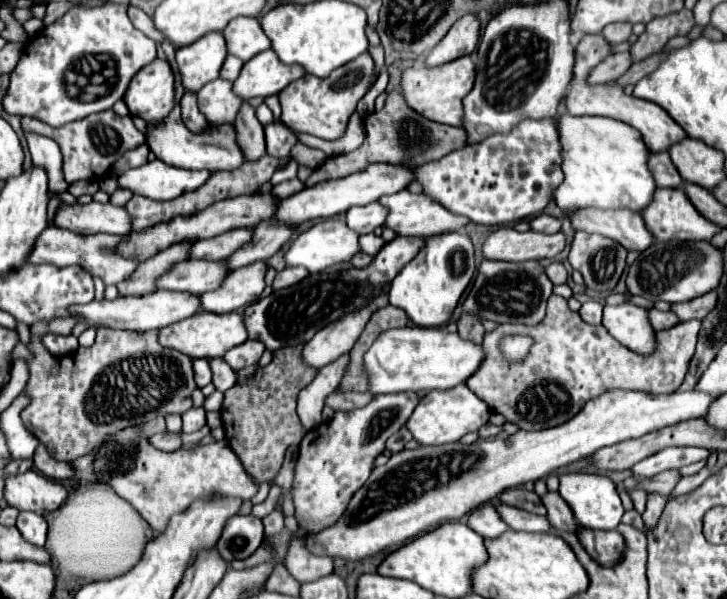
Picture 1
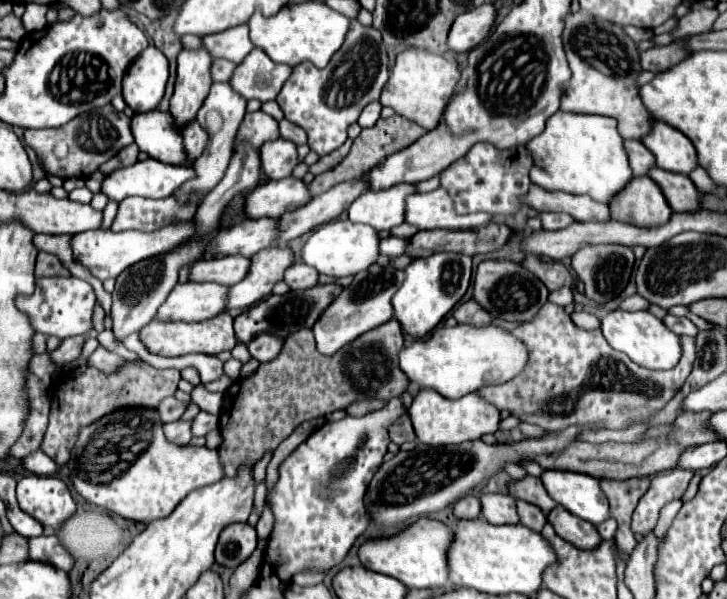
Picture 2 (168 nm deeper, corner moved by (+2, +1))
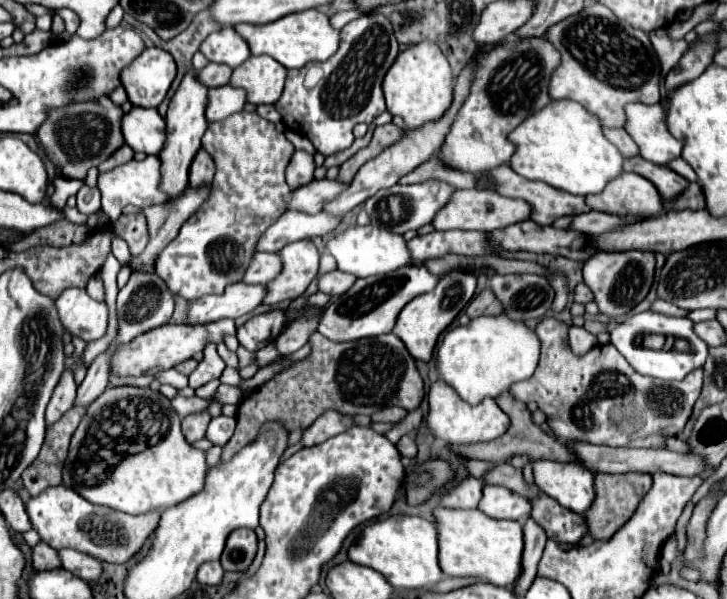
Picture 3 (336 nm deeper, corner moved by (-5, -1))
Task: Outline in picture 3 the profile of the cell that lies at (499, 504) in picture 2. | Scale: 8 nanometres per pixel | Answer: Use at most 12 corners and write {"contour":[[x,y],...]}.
{"contour":[[487,483],[477,509],[493,519],[525,521],[531,503]]}

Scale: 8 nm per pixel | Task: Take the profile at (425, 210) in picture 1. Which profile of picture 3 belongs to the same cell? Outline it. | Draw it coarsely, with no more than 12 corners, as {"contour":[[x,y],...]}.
{"contour":[[485,189],[455,191],[437,231],[491,233],[531,217],[531,205]]}

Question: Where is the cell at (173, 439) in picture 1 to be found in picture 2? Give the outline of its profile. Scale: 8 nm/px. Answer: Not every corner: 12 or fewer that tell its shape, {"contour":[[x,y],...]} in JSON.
{"contour":[[190,421],[164,425],[170,443],[188,445],[192,439]]}

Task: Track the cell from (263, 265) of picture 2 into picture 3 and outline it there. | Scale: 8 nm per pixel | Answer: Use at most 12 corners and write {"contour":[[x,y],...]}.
{"contour":[[311,239],[279,251],[283,271],[267,287],[263,303],[293,301],[319,269]]}

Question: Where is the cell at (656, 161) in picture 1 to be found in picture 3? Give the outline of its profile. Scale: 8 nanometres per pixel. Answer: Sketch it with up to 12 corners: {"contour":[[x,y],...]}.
{"contour":[[607,129],[603,135],[623,153],[639,155],[639,147],[625,129]]}

